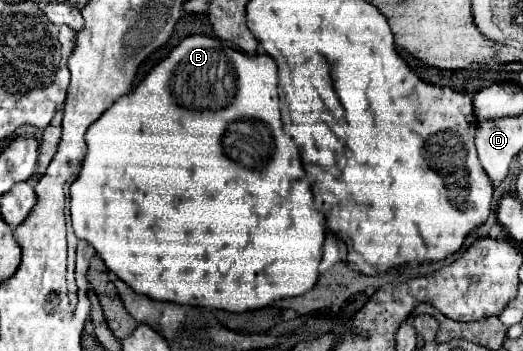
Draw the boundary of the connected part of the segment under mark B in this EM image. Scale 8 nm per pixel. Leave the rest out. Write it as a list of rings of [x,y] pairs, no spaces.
[[[193,34],[193,36],[187,36],[179,42],[179,46],[175,46],[171,50],[171,54],[161,60],[147,76],[145,80],[129,94],[121,96],[121,100],[115,100],[115,104],[97,120],[91,124],[85,140],[87,140],[87,156],[83,160],[83,168],[77,176],[77,180],[71,184],[71,220],[73,220],[73,230],[75,230],[75,236],[81,238],[81,240],[87,240],[95,250],[97,254],[103,258],[105,266],[117,274],[123,282],[127,282],[137,294],[145,294],[153,300],[165,300],[165,302],[175,302],[175,304],[193,304],[193,306],[205,306],[205,308],[219,308],[219,310],[229,310],[229,312],[245,312],[245,310],[257,310],[257,308],[265,308],[269,306],[271,302],[275,300],[281,300],[281,298],[291,298],[291,296],[299,296],[299,294],[305,294],[307,290],[311,290],[319,278],[319,264],[321,264],[321,248],[323,248],[323,242],[325,242],[325,214],[321,212],[321,208],[317,206],[315,198],[313,198],[313,188],[311,188],[311,182],[307,178],[307,172],[303,170],[303,162],[301,162],[301,154],[299,154],[299,148],[293,144],[293,140],[281,130],[281,122],[277,120],[277,98],[273,100],[273,84],[277,84],[277,66],[275,66],[275,60],[269,56],[269,54],[245,54],[241,50],[233,50],[229,46],[225,46],[219,38],[211,38],[211,36],[205,36],[205,34]]]

